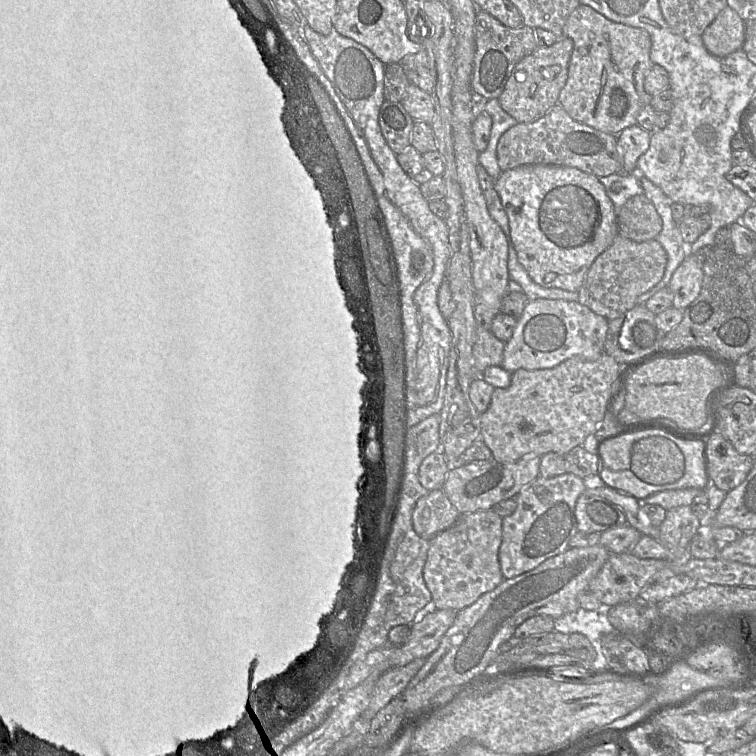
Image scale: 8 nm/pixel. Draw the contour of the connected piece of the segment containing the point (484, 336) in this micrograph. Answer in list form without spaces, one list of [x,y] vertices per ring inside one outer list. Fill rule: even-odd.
[[[477,325],[473,345],[473,356],[477,375],[482,375],[487,367],[501,366],[505,343],[497,338],[491,329],[484,329]]]

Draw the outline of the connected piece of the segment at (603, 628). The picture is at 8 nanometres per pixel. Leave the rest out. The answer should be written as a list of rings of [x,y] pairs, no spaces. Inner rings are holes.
[[[603,605],[597,610],[584,610],[579,607],[574,612],[555,619],[554,631],[582,634],[597,650],[600,650],[601,641],[605,636],[617,632],[609,622],[607,608]]]

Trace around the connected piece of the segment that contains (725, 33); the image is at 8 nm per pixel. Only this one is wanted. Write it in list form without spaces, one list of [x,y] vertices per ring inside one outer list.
[[[727,5],[705,29],[702,41],[711,55],[727,57],[743,48],[745,21]]]

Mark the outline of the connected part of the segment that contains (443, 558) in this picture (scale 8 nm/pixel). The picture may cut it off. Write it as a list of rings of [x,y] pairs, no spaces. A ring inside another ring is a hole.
[[[492,509],[460,514],[450,528],[429,541],[423,576],[432,595],[432,608],[460,611],[473,604],[483,594],[496,588],[504,580],[499,563],[502,520],[503,518]]]

